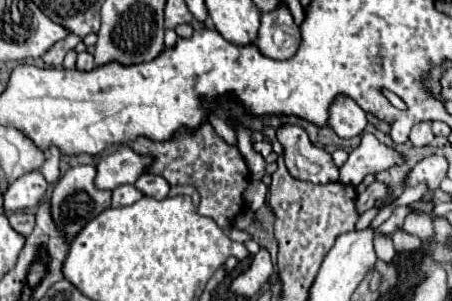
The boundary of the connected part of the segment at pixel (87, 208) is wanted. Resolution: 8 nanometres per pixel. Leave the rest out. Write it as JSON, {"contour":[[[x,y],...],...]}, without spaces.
{"contour":[[[85,164],[85,166],[67,170],[53,188],[53,194],[49,200],[51,216],[55,222],[55,228],[65,236],[67,242],[71,242],[95,216],[99,216],[103,210],[107,210],[111,206],[111,192],[95,190],[93,178],[95,178],[95,166]]]}

